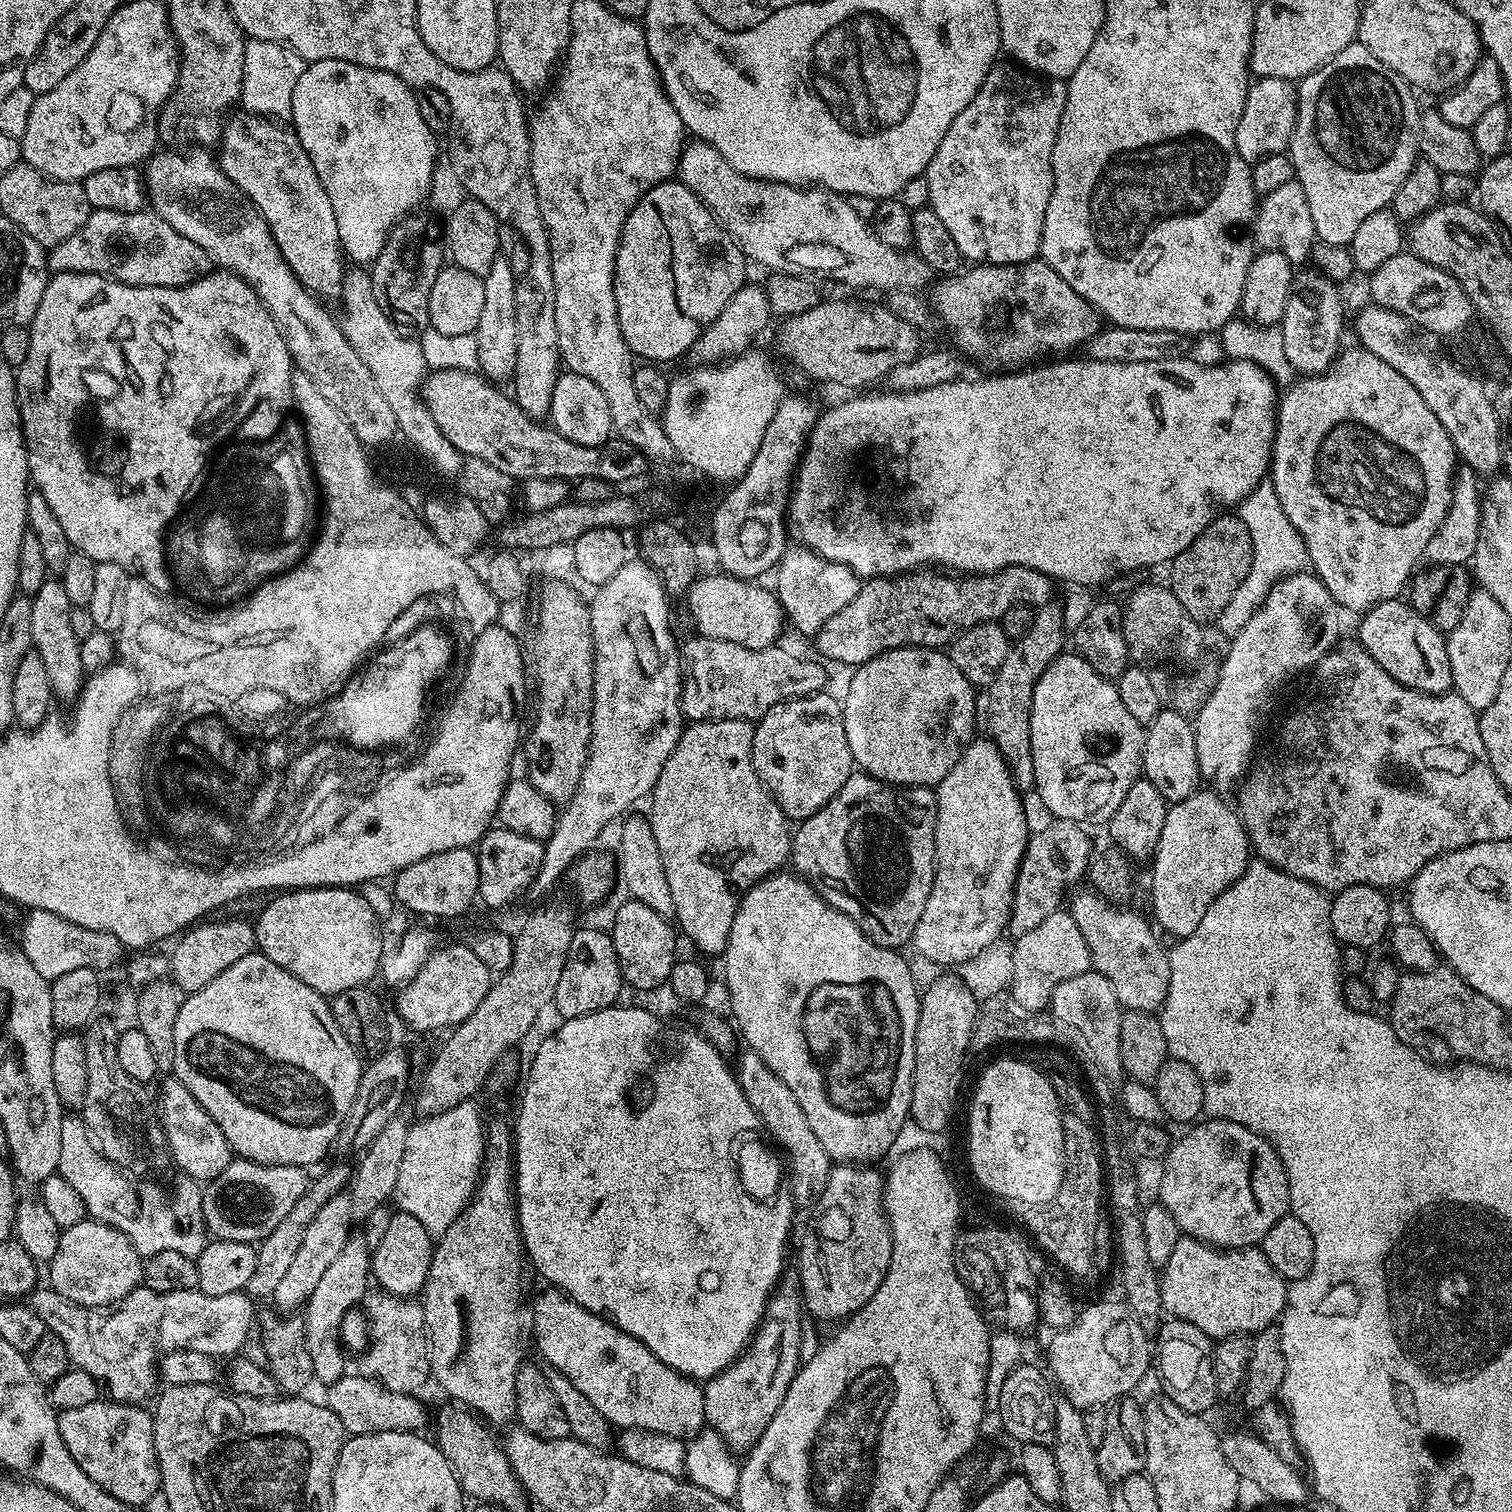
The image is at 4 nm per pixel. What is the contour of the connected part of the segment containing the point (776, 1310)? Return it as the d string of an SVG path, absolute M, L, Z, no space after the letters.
M781 1275L776 1290L768 1300L768 1309L747 1349L728 1368L712 1376L703 1385L704 1418L736 1454L747 1453L762 1438L766 1426L774 1418L778 1406L786 1398L786 1390L802 1363L800 1356L800 1285L795 1275Z

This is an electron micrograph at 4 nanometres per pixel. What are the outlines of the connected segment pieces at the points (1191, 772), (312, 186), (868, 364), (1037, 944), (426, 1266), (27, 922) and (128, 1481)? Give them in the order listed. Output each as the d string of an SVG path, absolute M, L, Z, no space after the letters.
M1171 706L1161 707L1160 712L1144 730L1143 779L1148 780L1162 794L1169 805L1190 798L1201 787L1202 777L1198 766L1198 746L1193 721L1185 713Z
M243 114L227 121L224 134L218 145L218 163L220 169L242 190L242 194L255 206L260 217L268 223L272 241L278 246L282 258L288 263L298 282L317 297L341 295L346 275L345 261L338 238L338 222L334 218L334 206L330 206L330 198L326 198L326 190L314 170L314 162L302 150L302 142L298 142L295 131L283 132L279 123L271 119Z
M828 298L818 306L806 310L802 314L787 317L781 324L784 325L780 328L780 348L806 375L813 376L816 380L829 380L832 384L845 384L846 387L852 388L848 390L864 390L869 386L877 385L874 383L878 380L883 381L890 374L890 370L894 370L894 366L915 360L922 352L922 347L920 348L921 333L904 322L898 314L892 313L884 302L878 302L878 304L859 304L856 300L831 300L831 298Z
M1057 910L1052 912L1038 926L1029 932L1021 932L1011 945L1012 969L1010 977L1010 995L1018 1006L1033 1010L1049 1007L1054 990L1062 982L1092 968L1092 952L1088 949L1078 922L1074 922L1071 912Z
M396 1210L389 1215L386 1222L386 1234L382 1234L382 1242L370 1252L370 1276L376 1280L383 1291L405 1298L415 1297L423 1293L424 1283L430 1270L434 1238L414 1218L414 1214Z
M31 909L24 920L24 929L18 935L18 943L24 949L26 958L34 962L34 970L42 974L50 982L58 979L62 974L70 974L70 970L94 968L105 970L111 964L120 960L120 955L126 952L118 938L102 930L88 930L86 926L78 926L68 922L66 918L54 912Z
M97 1398L94 1402L86 1402L86 1406L77 1406L74 1410L60 1412L58 1430L62 1434L62 1442L66 1442L66 1450L82 1466L102 1490L114 1494L114 1498L122 1498L122 1502L147 1505L155 1492L160 1491L160 1467L154 1450L154 1426L152 1412L138 1404L122 1404L111 1398Z

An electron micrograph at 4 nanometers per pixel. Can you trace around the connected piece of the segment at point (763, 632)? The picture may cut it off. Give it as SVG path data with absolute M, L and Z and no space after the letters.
M715 574L701 575L689 586L688 612L697 633L706 638L718 638L722 642L734 642L750 650L771 648L777 643L780 631L786 628L786 617L780 599L771 587L763 588L760 582L740 580L736 576Z

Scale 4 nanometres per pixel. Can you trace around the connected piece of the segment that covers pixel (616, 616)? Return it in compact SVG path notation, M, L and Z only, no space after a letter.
M629 559L616 574L595 589L590 596L588 614L592 631L592 743L588 761L584 763L576 792L559 809L556 825L548 839L543 841L544 857L538 874L532 879L531 895L544 896L556 879L563 877L577 856L586 852L613 820L619 821L631 804L651 793L662 774L662 766L676 748L682 731L680 710L680 653L678 639L668 621L669 593L664 591L655 570L643 559Z

